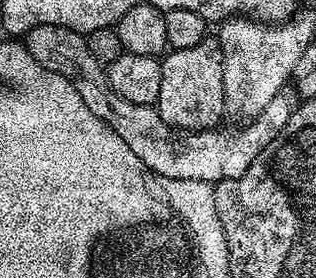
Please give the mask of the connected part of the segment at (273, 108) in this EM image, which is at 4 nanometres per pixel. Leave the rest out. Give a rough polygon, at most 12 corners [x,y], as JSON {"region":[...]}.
{"region":[[40,24],[32,58],[164,178],[235,180],[288,126],[282,88],[243,128],[183,132],[120,98],[86,36]]}

